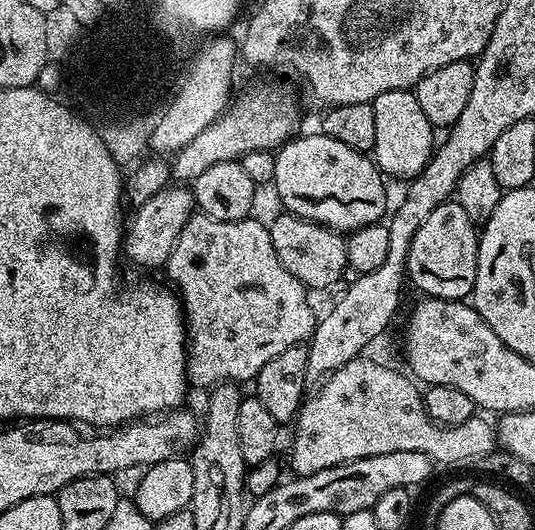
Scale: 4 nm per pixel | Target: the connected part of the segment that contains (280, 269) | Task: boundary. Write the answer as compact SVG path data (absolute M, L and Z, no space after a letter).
M200 212L194 213L193 217L187 220L183 232L179 232L179 240L169 257L167 271L169 270L169 278L174 282L172 285L183 303L187 323L187 378L192 385L194 382L197 386L212 388L222 382L230 381L234 384L245 384L248 378L249 381L256 379L257 374L263 368L263 364L267 364L267 360L275 360L275 356L279 356L279 352L285 351L286 348L308 343L313 336L313 329L318 324L318 311L313 311L313 306L309 303L310 291L283 266L274 250L267 248L269 227L264 221L262 223L256 222L255 219L256 217L250 216L243 220L224 222Z

